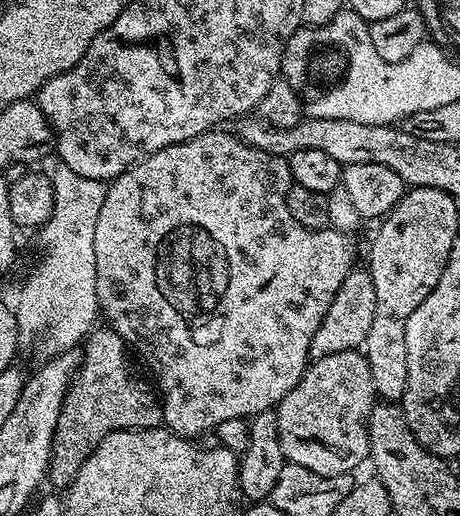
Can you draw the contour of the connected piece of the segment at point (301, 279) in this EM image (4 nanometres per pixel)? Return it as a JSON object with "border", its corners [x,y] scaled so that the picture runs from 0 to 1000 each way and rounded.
{"border":[[[463,250],[361,289],[343,289],[343,297],[320,300],[307,316],[293,316],[280,331],[267,331],[233,357],[228,390],[213,411],[213,436],[204,436],[213,603],[243,624],[237,626],[241,640],[254,641],[280,674],[322,702],[357,791],[354,826],[380,843],[426,847],[417,843],[435,843],[476,820],[496,820],[502,812],[537,814],[550,804],[589,798],[648,746],[672,711],[674,661],[683,661],[683,645],[691,630],[700,630],[700,614],[709,614],[726,568],[735,568],[743,545],[752,545],[752,529],[770,523],[772,510],[765,508],[774,502],[774,479],[765,473],[763,453],[733,448],[720,436],[698,448],[648,436],[630,405],[622,405],[622,374],[635,359],[635,337],[620,302],[589,300],[546,285],[496,250]]]}

